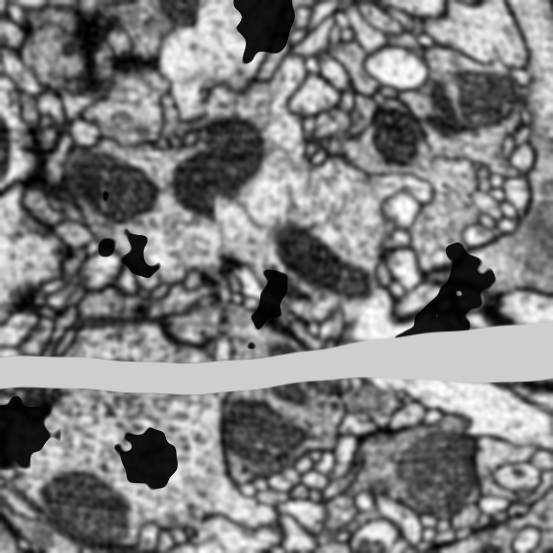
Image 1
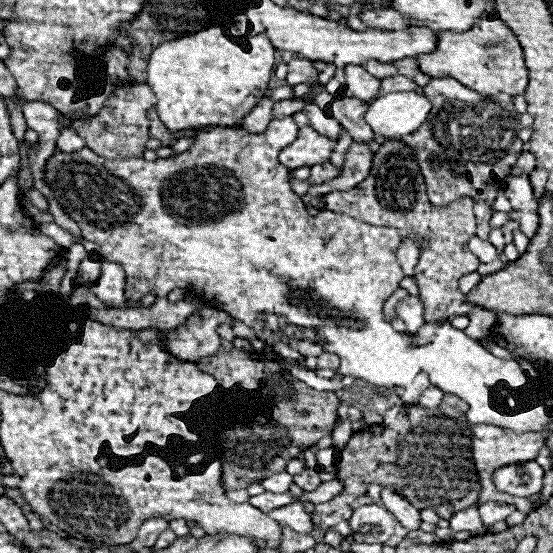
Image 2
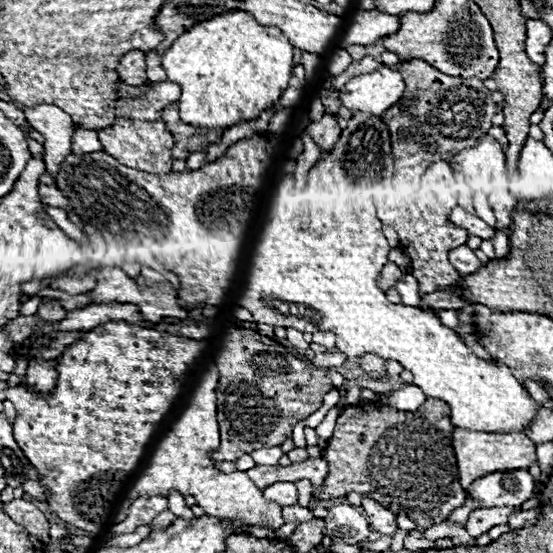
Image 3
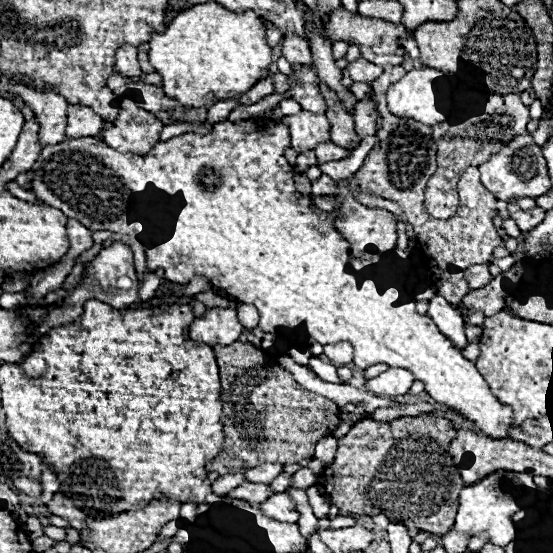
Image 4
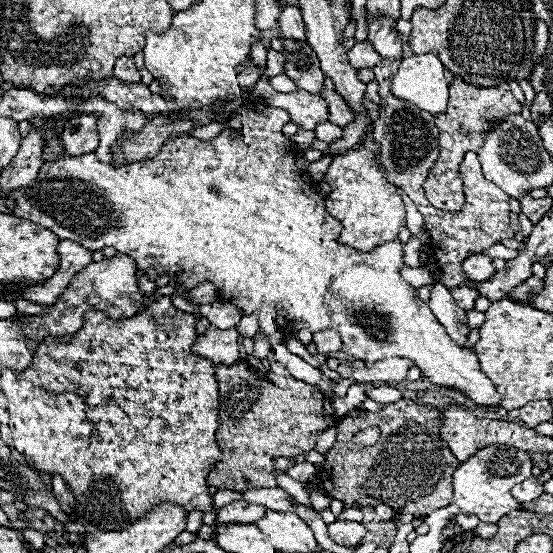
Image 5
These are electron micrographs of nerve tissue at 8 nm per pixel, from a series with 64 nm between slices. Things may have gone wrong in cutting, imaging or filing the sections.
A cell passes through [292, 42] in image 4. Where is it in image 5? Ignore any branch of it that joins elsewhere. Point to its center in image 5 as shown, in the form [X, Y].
[294, 28]

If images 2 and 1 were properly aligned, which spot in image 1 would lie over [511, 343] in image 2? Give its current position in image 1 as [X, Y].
[504, 318]

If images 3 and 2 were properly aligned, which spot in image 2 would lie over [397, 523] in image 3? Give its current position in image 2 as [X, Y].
[417, 521]

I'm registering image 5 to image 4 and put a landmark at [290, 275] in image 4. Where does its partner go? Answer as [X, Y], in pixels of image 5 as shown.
[286, 256]

